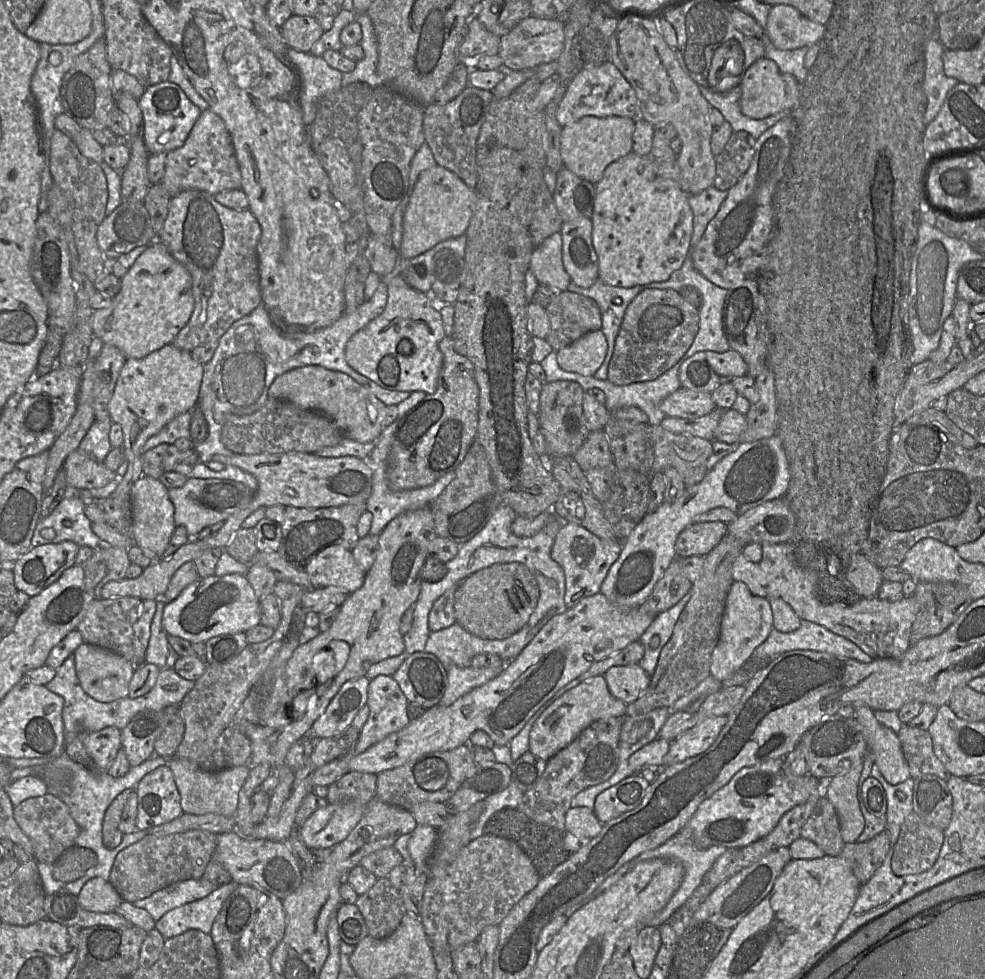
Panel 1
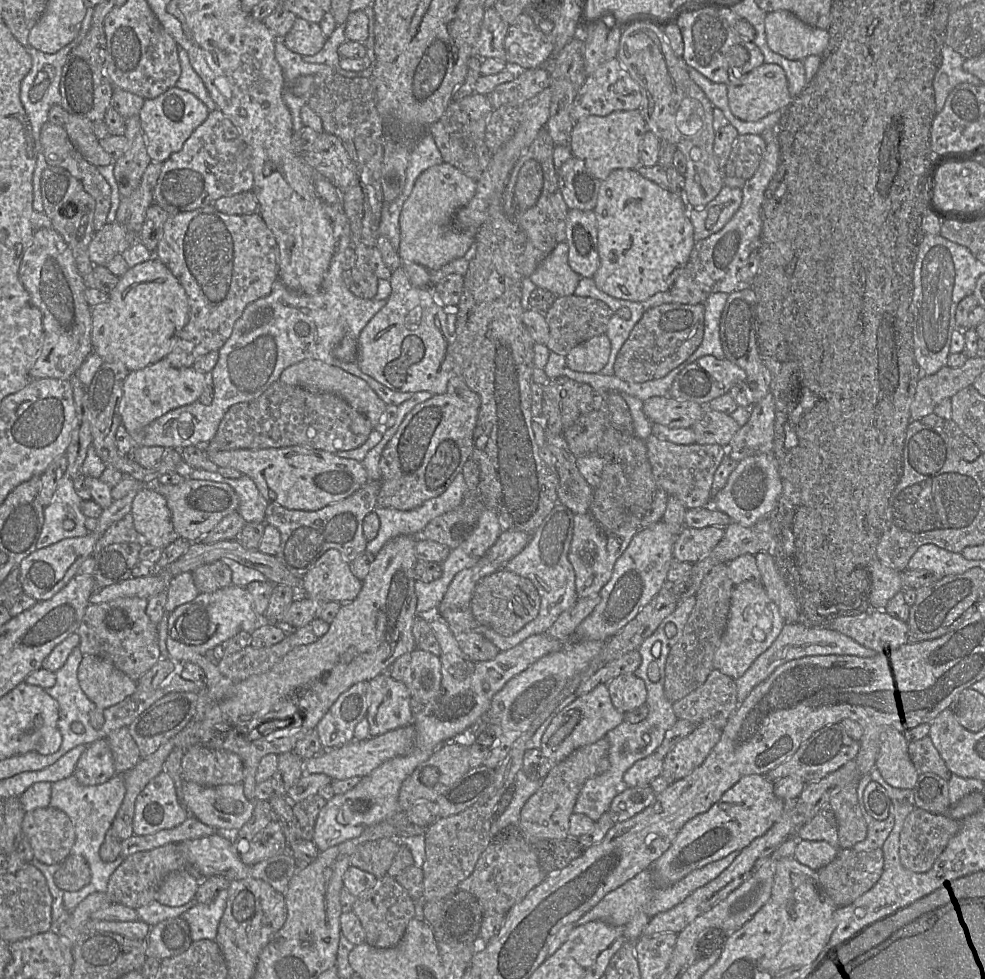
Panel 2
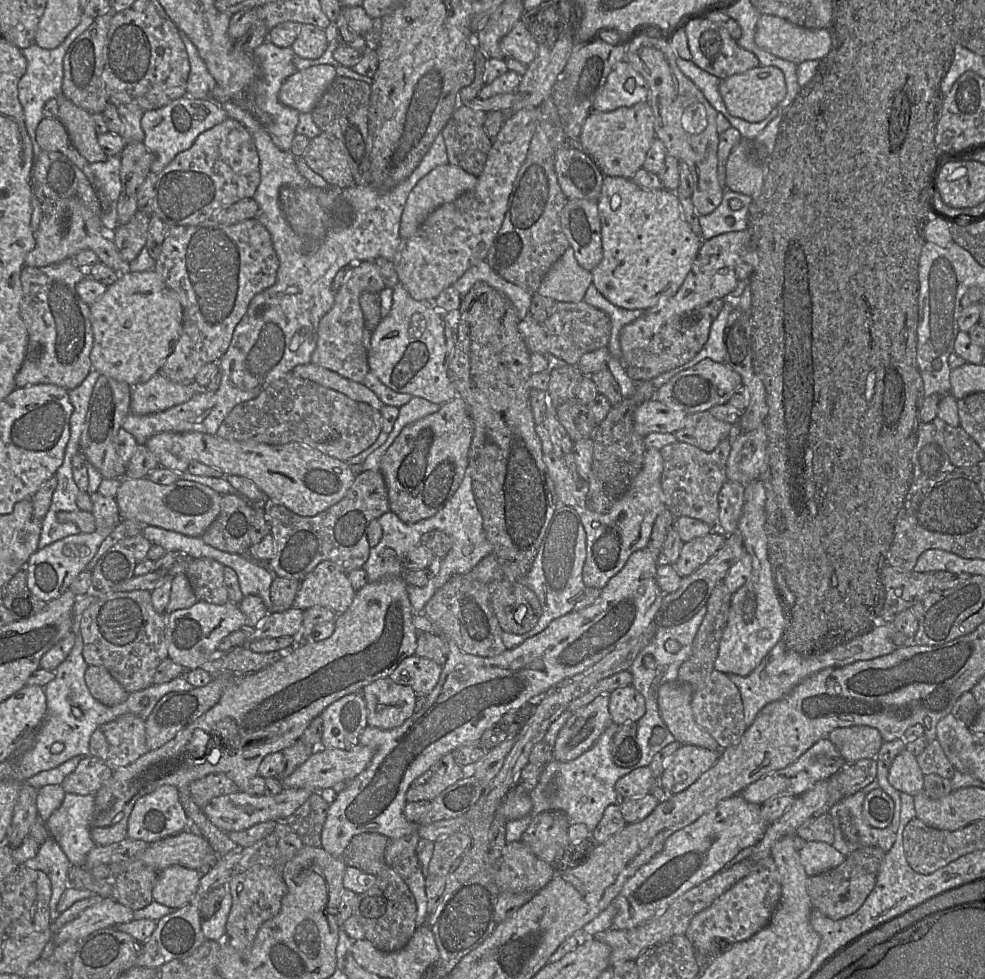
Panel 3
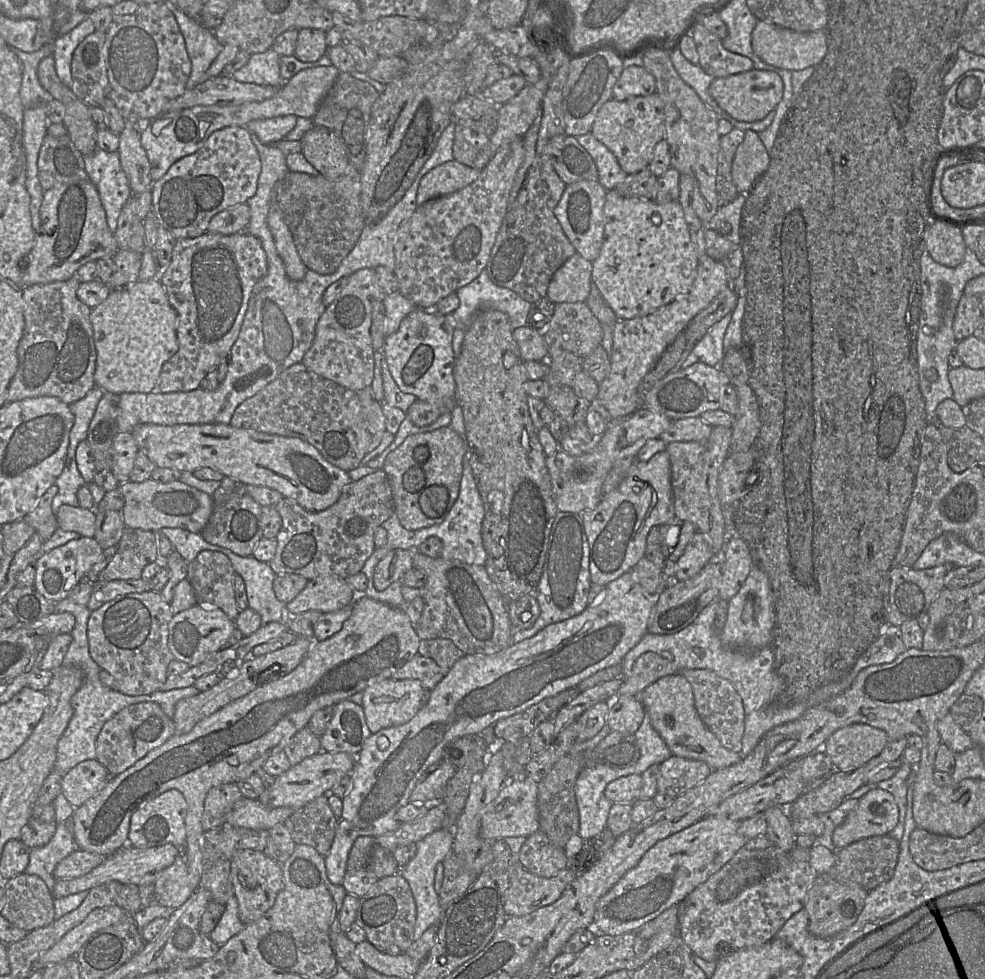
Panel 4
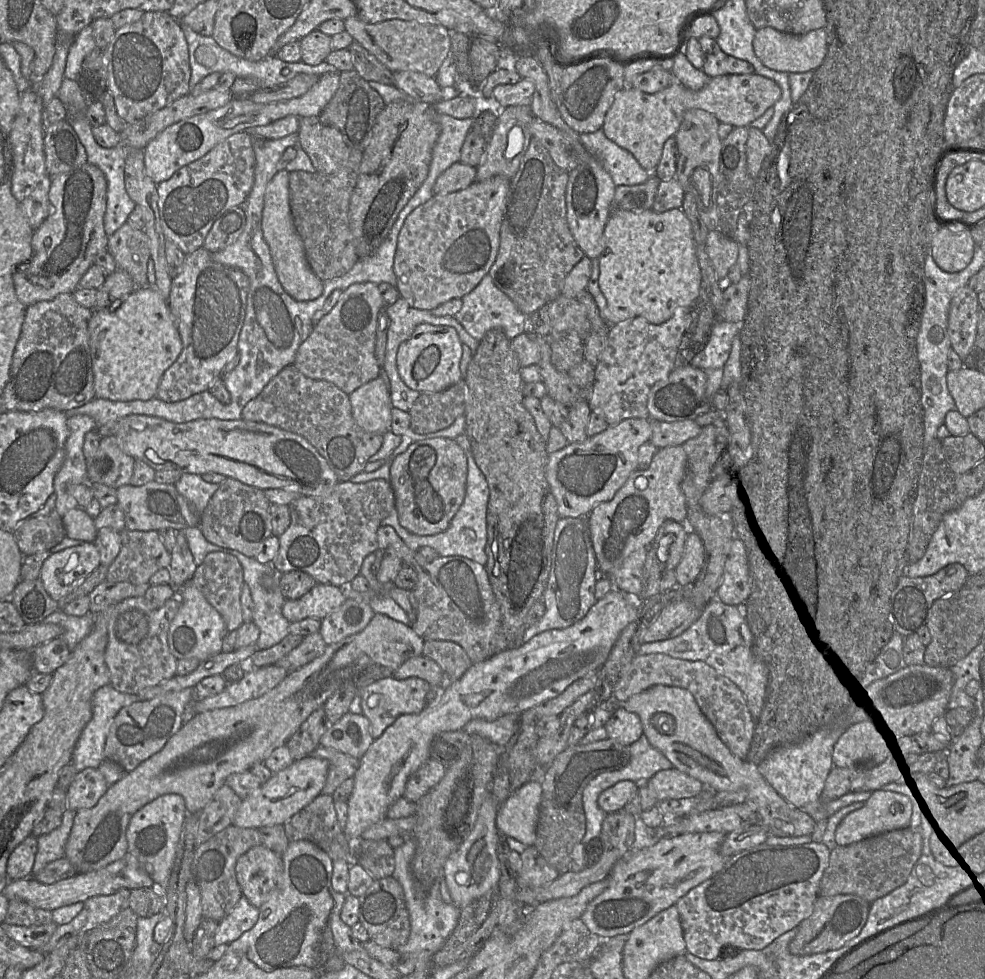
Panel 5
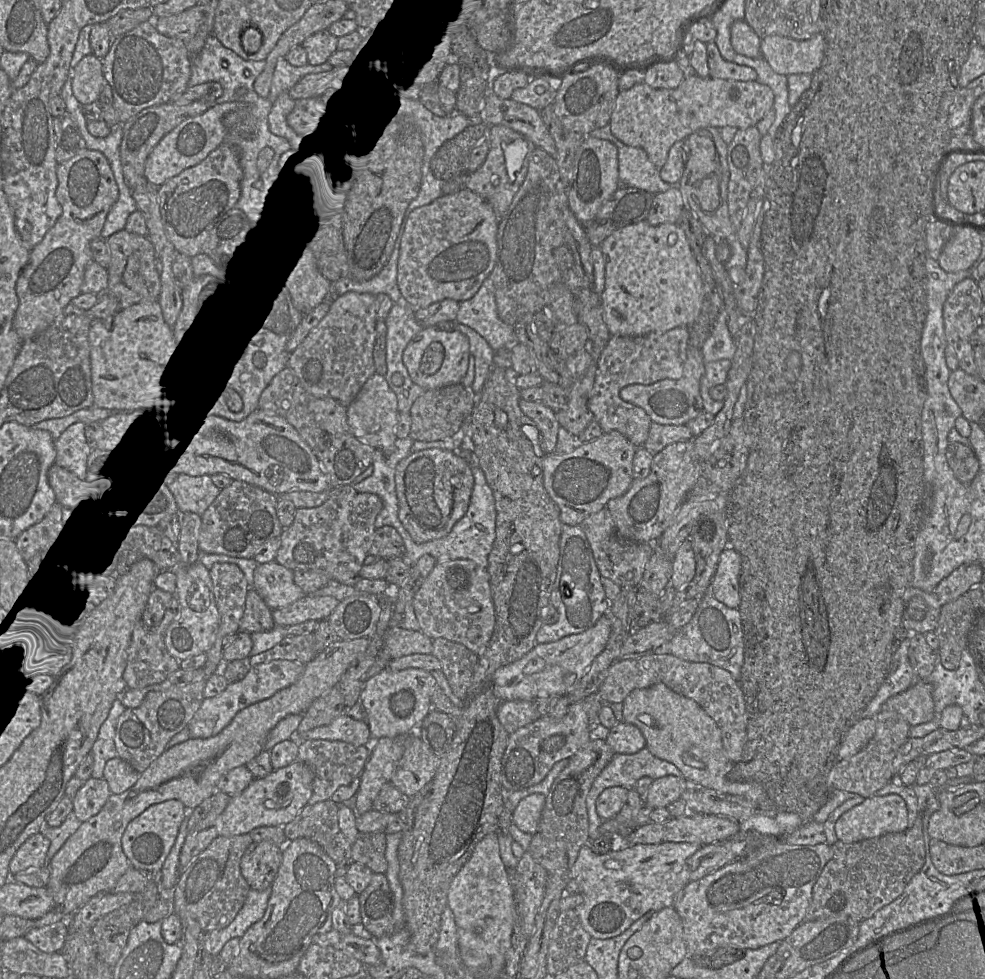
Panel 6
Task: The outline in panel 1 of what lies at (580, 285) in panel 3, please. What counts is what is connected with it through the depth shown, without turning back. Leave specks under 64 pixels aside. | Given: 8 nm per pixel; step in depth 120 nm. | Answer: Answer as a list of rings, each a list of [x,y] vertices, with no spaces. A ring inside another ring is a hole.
[[[559,232],[535,246],[529,269],[539,283],[549,285],[557,292],[568,290],[571,277],[563,264],[562,237]]]

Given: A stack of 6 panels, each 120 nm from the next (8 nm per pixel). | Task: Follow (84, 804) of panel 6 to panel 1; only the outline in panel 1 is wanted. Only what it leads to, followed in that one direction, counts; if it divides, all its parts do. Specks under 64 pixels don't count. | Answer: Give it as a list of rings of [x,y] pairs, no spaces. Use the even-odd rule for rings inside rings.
[[[106,727],[86,734],[83,742],[92,763],[100,771],[107,771],[121,749],[121,730]]]

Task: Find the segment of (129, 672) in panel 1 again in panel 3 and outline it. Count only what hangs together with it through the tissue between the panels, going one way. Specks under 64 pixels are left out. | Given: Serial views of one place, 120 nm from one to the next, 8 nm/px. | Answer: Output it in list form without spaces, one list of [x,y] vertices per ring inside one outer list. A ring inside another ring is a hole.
[[[88,665],[84,679],[91,695],[106,706],[120,704],[129,695],[109,671],[102,666]]]

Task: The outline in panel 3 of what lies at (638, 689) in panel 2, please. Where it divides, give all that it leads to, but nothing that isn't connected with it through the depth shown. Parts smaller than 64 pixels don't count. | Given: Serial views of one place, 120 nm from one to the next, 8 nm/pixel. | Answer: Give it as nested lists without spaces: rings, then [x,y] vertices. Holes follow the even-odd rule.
[[[632,685],[617,688],[610,693],[609,711],[612,722],[617,725],[637,723],[645,714],[645,699]]]

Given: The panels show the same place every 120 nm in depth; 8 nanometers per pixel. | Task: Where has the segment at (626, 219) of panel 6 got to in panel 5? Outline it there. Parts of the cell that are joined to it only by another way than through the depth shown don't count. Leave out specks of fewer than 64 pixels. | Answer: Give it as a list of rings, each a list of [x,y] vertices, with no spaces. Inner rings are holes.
[[[652,174],[646,182],[634,186],[617,186],[610,204],[610,214],[619,211],[642,212],[652,209],[661,180]]]

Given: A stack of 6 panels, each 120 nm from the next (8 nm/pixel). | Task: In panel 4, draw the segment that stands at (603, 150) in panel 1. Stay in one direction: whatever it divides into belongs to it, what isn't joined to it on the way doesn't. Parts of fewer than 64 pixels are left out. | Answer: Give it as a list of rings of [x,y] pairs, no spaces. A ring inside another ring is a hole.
[[[657,93],[630,96],[624,101],[612,98],[601,106],[590,133],[615,155],[624,172],[636,174],[648,167],[656,144],[665,139],[664,102]]]

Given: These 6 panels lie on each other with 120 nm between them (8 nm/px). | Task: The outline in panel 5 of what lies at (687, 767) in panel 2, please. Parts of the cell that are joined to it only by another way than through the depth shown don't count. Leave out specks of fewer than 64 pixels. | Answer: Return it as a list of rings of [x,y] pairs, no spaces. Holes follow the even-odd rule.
[[[675,767],[654,774],[648,781],[648,787],[658,802],[665,799],[692,801],[706,789],[701,781]]]

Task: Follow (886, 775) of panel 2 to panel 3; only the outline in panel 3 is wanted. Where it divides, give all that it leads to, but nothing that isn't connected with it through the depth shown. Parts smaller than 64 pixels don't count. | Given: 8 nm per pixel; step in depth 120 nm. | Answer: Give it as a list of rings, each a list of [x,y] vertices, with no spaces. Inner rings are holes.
[[[907,749],[893,760],[888,773],[888,781],[896,790],[912,796],[923,791],[924,774],[916,757]]]

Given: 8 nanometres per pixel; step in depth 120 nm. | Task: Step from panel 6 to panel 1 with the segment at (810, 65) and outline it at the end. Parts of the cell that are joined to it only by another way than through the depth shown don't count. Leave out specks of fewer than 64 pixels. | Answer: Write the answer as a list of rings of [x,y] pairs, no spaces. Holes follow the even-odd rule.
[[[773,5],[767,19],[766,33],[770,42],[780,50],[794,50],[818,44],[825,25],[803,16],[790,5]]]

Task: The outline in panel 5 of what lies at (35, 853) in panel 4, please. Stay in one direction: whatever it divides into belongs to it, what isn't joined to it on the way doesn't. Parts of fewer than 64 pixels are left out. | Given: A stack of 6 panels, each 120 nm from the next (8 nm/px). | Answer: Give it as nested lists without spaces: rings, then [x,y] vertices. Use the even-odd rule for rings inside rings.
[[[66,809],[60,827],[37,837],[38,847],[31,876],[40,872],[48,863],[65,857],[65,845],[73,826],[75,813]]]

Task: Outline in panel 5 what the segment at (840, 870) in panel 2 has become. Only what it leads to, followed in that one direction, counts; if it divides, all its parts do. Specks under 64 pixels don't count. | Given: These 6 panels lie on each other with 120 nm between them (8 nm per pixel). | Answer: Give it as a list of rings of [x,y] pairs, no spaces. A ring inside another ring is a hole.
[[[818,895],[811,914],[797,927],[797,934],[789,944],[793,955],[811,955],[836,950],[856,937],[864,927],[870,903],[855,895]]]

